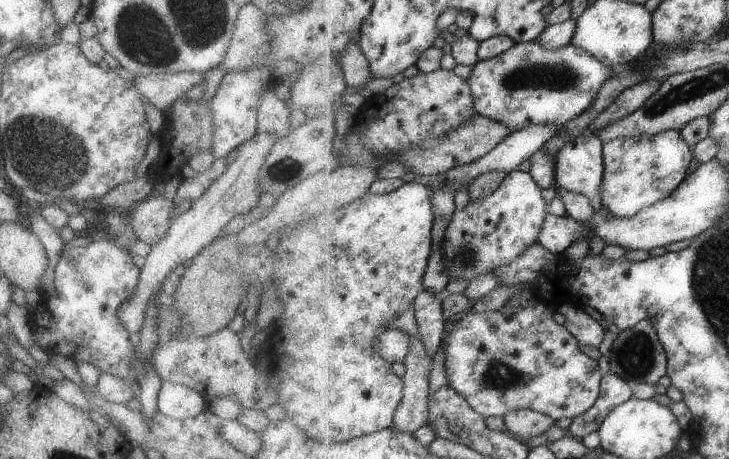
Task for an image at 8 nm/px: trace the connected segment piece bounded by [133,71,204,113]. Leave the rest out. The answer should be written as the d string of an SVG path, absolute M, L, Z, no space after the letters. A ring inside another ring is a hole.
M181 72L137 76L133 83L140 94L163 113L178 97L202 82L204 73Z

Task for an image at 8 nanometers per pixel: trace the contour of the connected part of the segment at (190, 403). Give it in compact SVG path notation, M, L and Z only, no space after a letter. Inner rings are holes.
M163 382L157 398L158 410L166 416L182 420L204 411L204 397L189 386Z

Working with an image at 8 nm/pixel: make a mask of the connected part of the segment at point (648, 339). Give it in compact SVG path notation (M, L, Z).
M644 319L634 329L621 331L614 341L610 356L611 371L625 378L628 382L641 382L651 385L658 384L669 374L669 356L662 339L659 337L658 326L652 319Z

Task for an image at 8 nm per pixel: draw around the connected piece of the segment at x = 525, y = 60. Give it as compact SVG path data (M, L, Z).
M530 41L518 43L496 58L481 60L475 64L469 81L479 114L505 122L514 132L535 124L564 126L591 109L614 70L615 67L609 67L574 44L551 51L538 41Z

